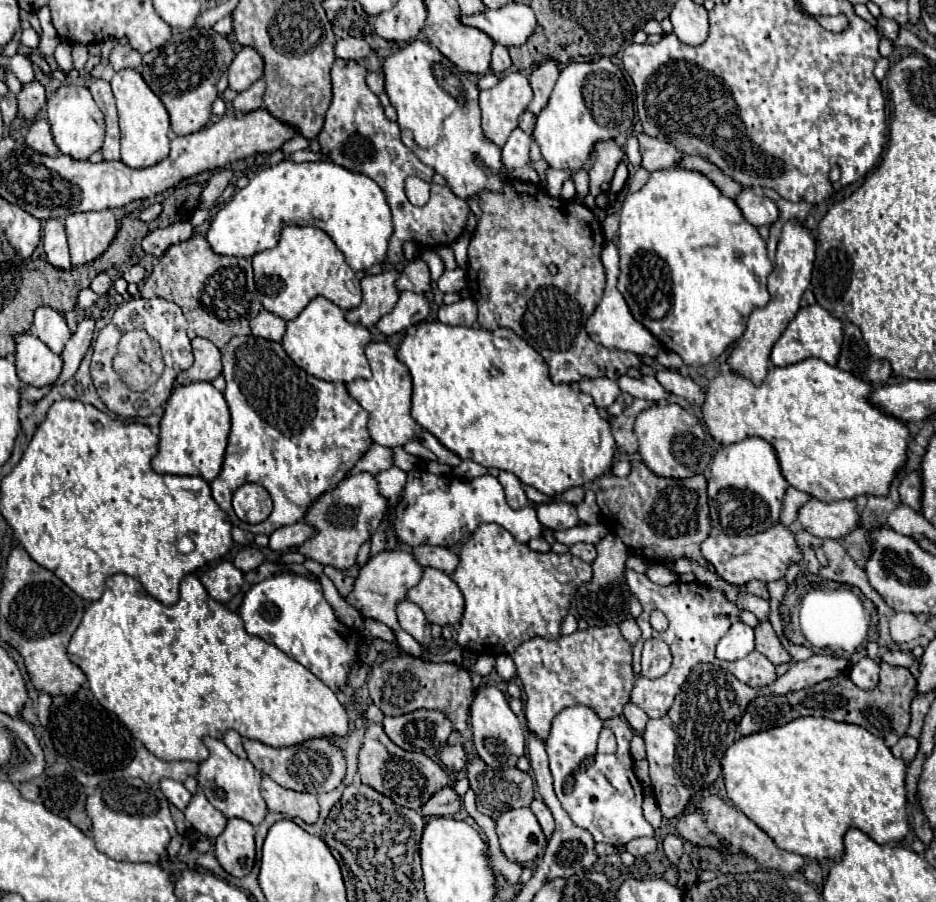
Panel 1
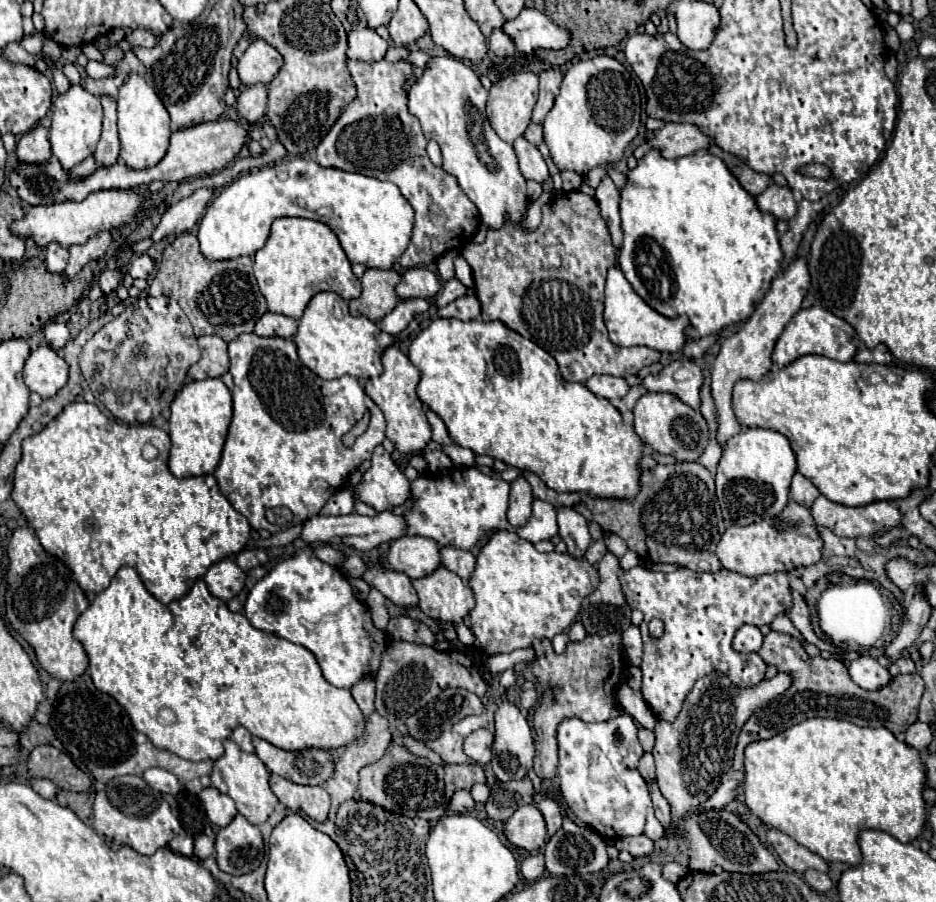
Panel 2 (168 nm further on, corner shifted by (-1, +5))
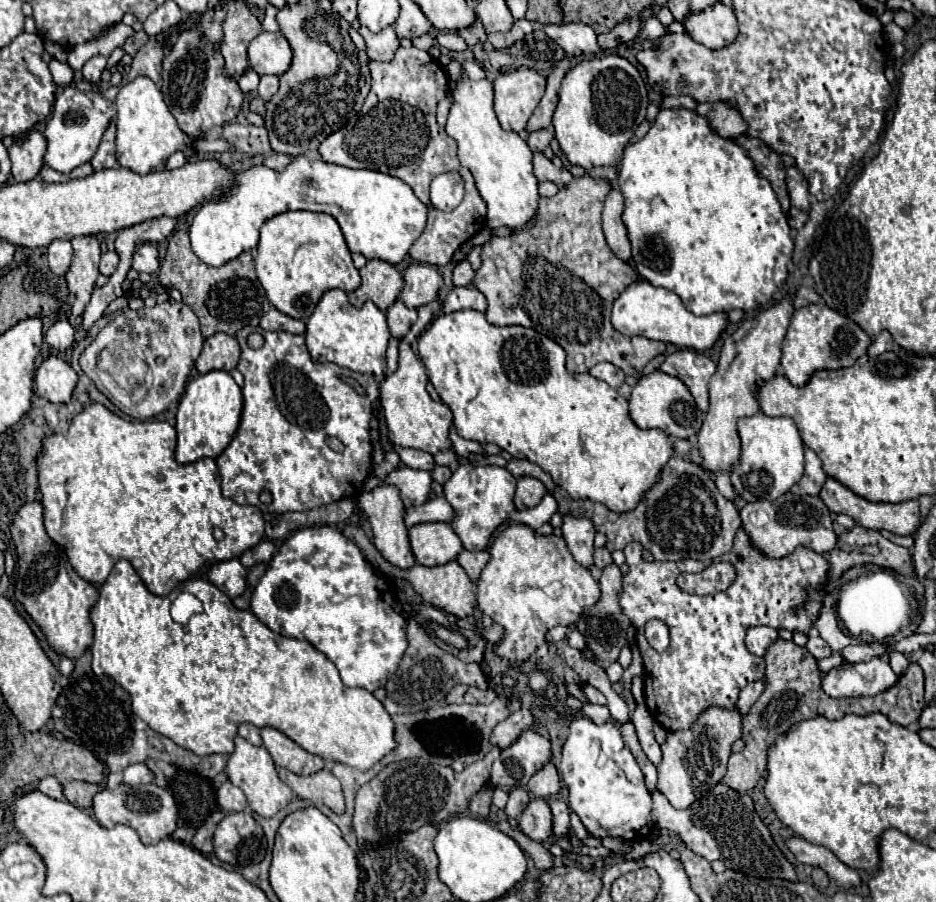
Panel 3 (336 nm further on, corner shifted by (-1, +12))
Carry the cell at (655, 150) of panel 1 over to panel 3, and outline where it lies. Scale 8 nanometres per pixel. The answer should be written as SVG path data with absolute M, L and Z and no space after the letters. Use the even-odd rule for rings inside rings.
M699 103L697 105L697 115L705 117L709 121L709 127L725 137L733 139L737 135L745 133L745 121L741 119L739 111L735 107L729 107L729 103Z

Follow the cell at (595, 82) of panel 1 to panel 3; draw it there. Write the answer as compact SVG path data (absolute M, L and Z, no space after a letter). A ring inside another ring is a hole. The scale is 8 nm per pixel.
M603 55L593 57L577 63L573 69L567 71L567 75L561 81L559 91L559 103L553 115L553 127L555 127L555 139L559 141L561 151L569 159L571 165L579 165L585 171L599 165L617 165L621 161L623 149L627 147L629 139L633 137L635 129L643 123L647 111L647 89L639 75L639 71L623 57L619 55Z

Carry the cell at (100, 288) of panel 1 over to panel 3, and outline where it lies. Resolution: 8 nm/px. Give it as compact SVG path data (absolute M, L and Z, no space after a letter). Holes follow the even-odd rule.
M107 251L107 253L103 253L103 257L101 257L101 265L99 265L99 271L103 273L103 275L113 275L115 273L115 269L117 269L117 263L119 263L119 255L115 253L115 251Z

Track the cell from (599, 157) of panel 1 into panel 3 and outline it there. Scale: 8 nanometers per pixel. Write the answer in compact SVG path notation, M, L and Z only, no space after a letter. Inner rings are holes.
M611 189L605 203L603 203L603 233L611 251L619 257L629 261L629 239L625 235L625 227L621 223L623 213L623 193L619 189Z

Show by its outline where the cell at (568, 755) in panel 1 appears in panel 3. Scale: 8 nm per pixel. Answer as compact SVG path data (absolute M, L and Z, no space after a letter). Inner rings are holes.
M589 717L573 719L563 743L561 775L569 789L569 807L579 815L591 835L595 827L601 827L611 837L641 841L653 831L651 793L645 789L643 773L623 741L621 725L615 719L601 725Z

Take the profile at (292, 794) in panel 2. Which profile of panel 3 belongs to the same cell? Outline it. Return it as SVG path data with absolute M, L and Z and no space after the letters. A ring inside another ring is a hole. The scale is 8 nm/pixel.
M277 769L279 779L299 797L305 801L311 801L313 805L323 803L327 805L333 813L343 813L345 803L343 803L343 793L341 793L341 783L337 777L333 777L327 769L321 769L319 773L313 775L295 775L289 769Z

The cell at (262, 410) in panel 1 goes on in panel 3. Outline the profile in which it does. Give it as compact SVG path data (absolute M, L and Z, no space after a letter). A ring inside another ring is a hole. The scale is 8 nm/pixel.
M243 327L235 339L241 345L241 357L237 369L245 377L243 383L243 413L241 423L227 445L227 449L215 459L221 475L223 497L233 499L239 505L253 505L263 513L283 515L287 511L309 511L319 505L339 501L343 497L357 495L363 489L363 481L371 471L371 421L379 413L379 387L377 383L351 369L333 363L313 363L305 347L303 335L287 331L263 331ZM259 331L265 337L261 349L247 347L247 335ZM337 437L343 443L343 451L333 451L329 439Z

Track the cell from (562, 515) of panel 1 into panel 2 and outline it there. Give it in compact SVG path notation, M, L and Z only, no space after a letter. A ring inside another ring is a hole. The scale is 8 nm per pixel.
M559 508L559 536L567 544L567 554L573 558L583 558L585 550L591 546L591 534L587 520L573 508Z

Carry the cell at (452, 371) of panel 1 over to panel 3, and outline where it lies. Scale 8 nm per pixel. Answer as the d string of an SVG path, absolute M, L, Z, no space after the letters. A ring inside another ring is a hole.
M455 311L455 313L439 315L439 317L435 317L429 323L429 327L419 337L419 355L421 355L421 359L423 359L425 367L427 367L429 381L433 383L433 387L439 393L441 401L451 409L453 425L455 425L457 433L463 439L471 439L471 441L477 441L481 445L495 443L501 449L505 449L507 453L511 453L515 459L527 459L531 463L537 463L573 499L599 501L599 503L607 505L613 511L631 511L639 503L641 495L657 481L657 475L659 475L661 467L673 455L673 447L669 443L669 437L661 429L649 429L649 431L639 429L631 421L631 417L629 417L627 401L615 389L611 389L607 383L591 377L589 373L579 373L579 375L567 373L567 369L565 369L565 351L557 343L553 343L551 339L547 339L545 335L541 335L541 333L537 333L533 329L525 329L525 327L497 327L497 325L487 323L485 315L479 313L479 311Z

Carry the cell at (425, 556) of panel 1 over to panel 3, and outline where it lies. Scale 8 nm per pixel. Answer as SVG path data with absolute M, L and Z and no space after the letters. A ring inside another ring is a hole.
M461 551L457 555L457 563L465 569L471 581L477 581L481 575L481 569L487 565L489 553L487 551Z

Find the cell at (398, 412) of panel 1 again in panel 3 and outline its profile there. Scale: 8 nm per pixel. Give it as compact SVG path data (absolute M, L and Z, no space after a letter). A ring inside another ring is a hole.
M401 341L399 367L379 385L381 405L383 405L385 421L389 427L389 441L397 447L413 447L413 449L421 449L421 451L427 451L433 455L437 451L451 449L447 433L453 423L453 415L451 415L449 407L445 407L443 403L431 401L425 385L427 385L425 365L421 363L421 359L417 359L417 355L411 351L411 347L405 341Z

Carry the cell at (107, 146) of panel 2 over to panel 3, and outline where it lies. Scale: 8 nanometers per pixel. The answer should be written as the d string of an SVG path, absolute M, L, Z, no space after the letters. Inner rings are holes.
M111 121L109 127L103 133L103 139L99 143L97 153L91 159L91 165L95 171L103 171L103 169L113 169L119 167L117 159L115 159L115 123Z

